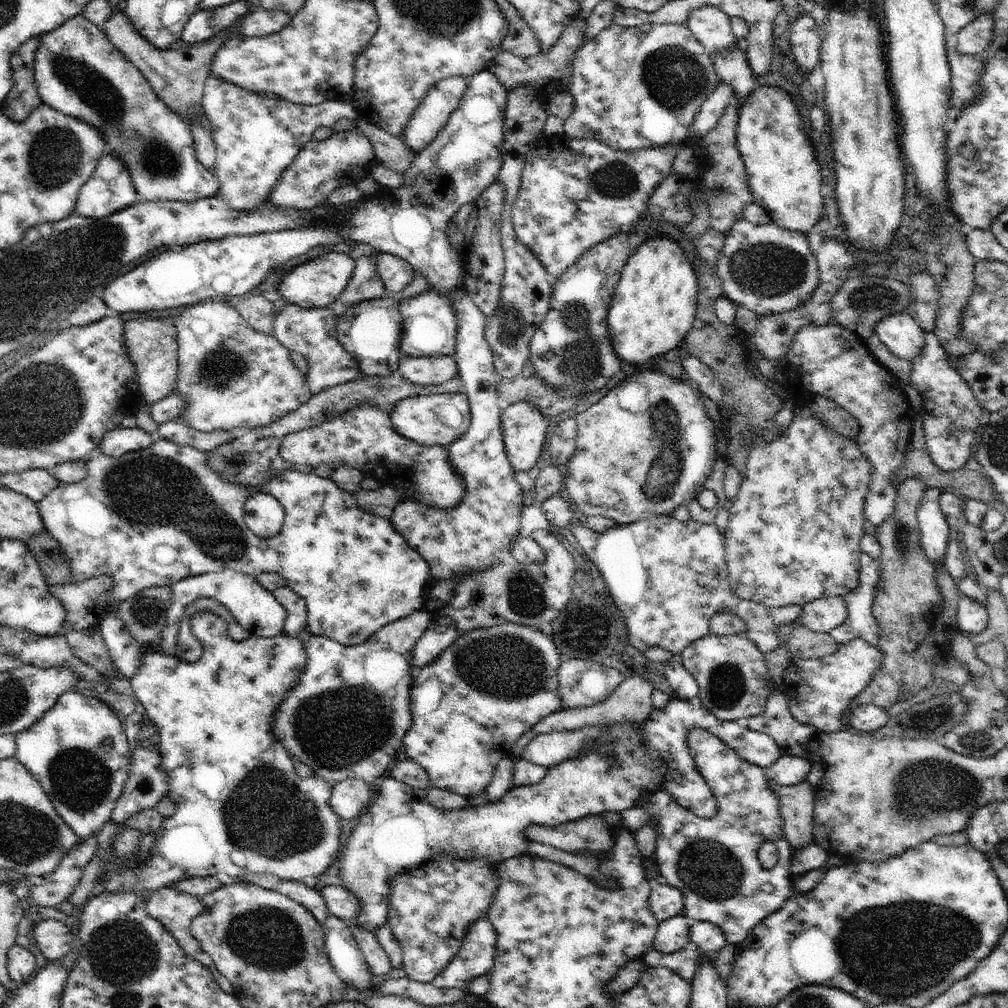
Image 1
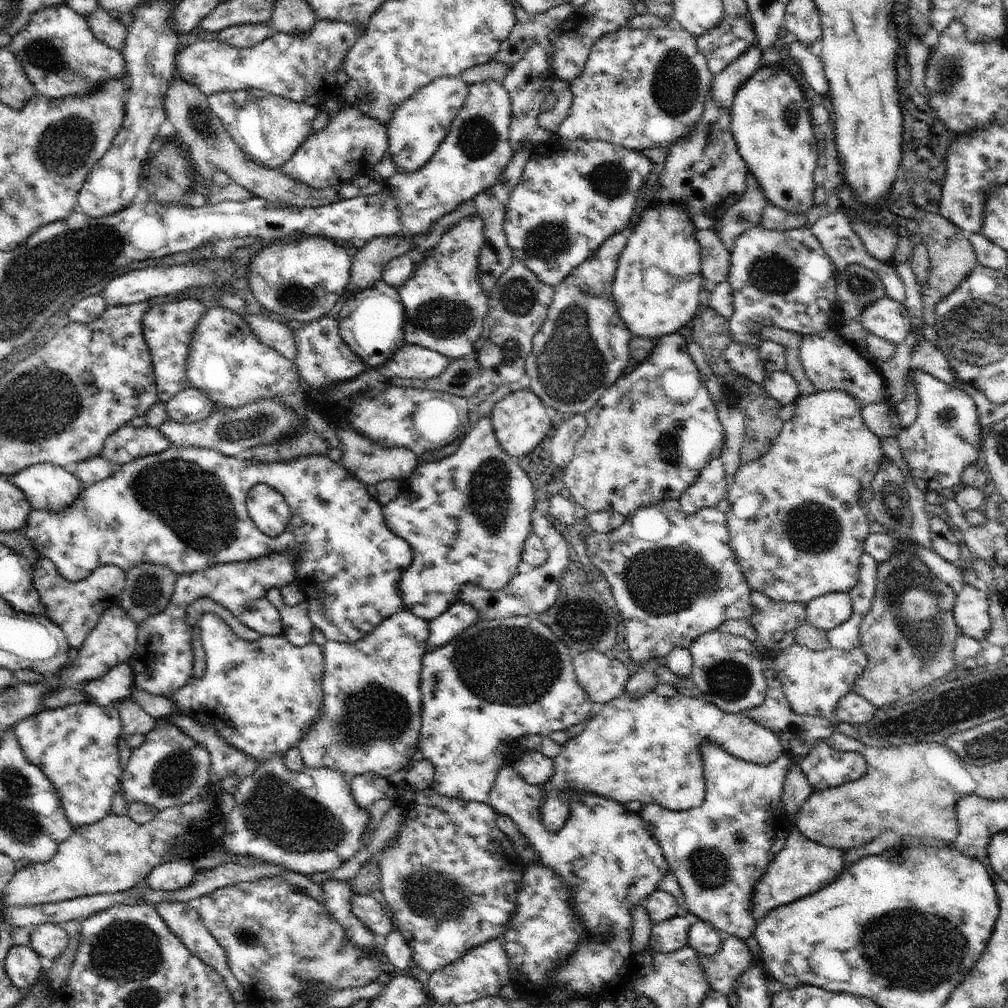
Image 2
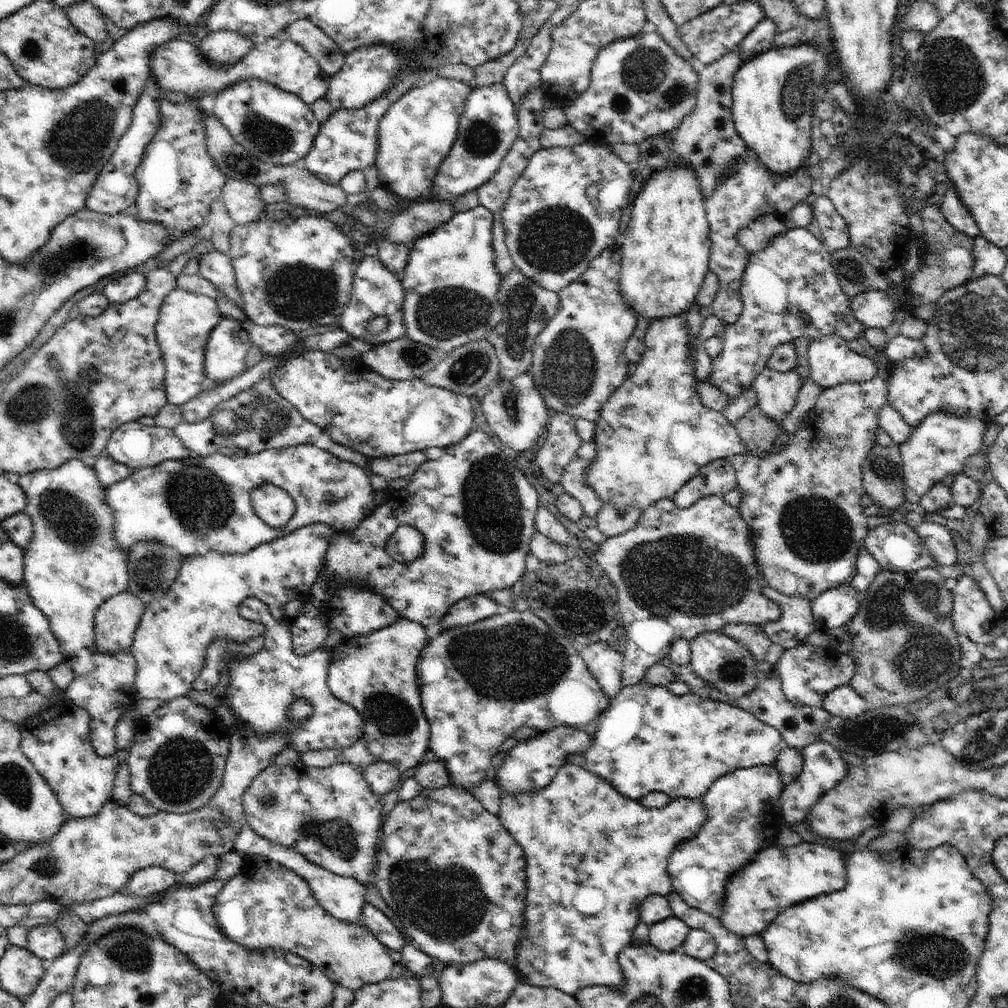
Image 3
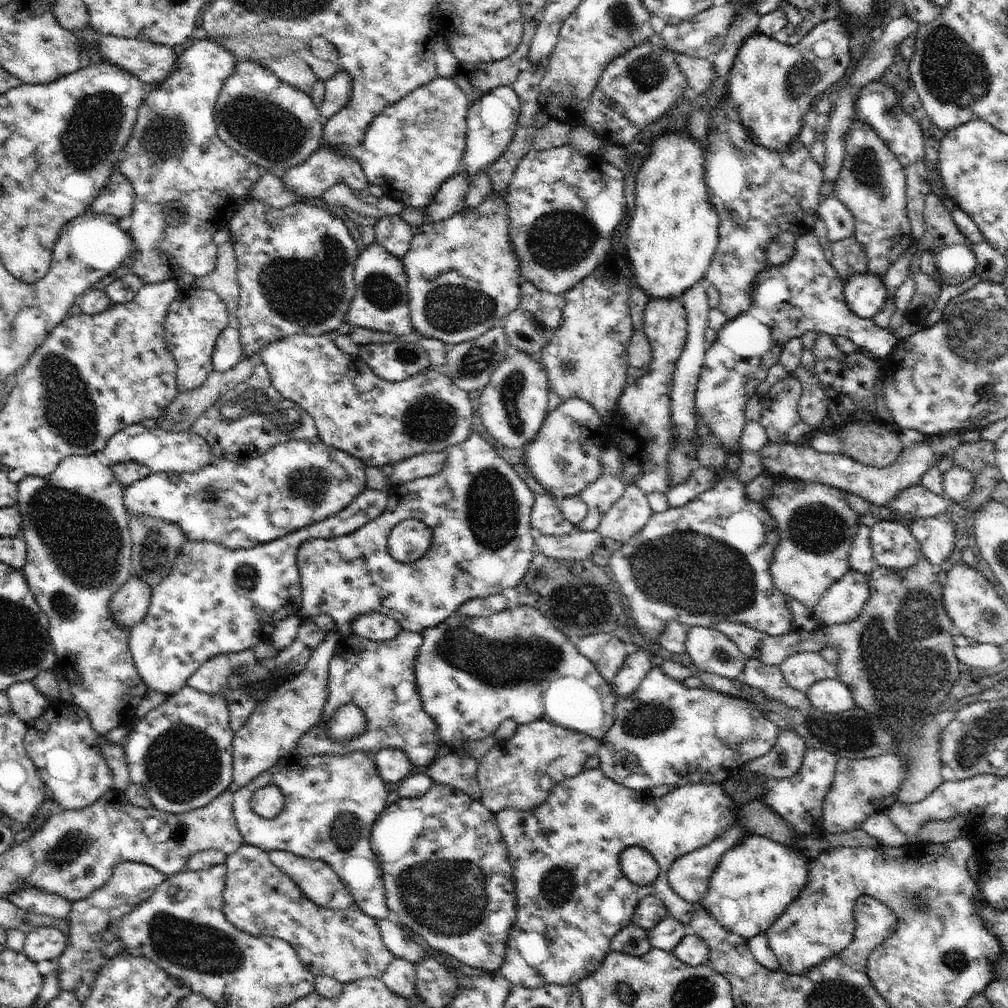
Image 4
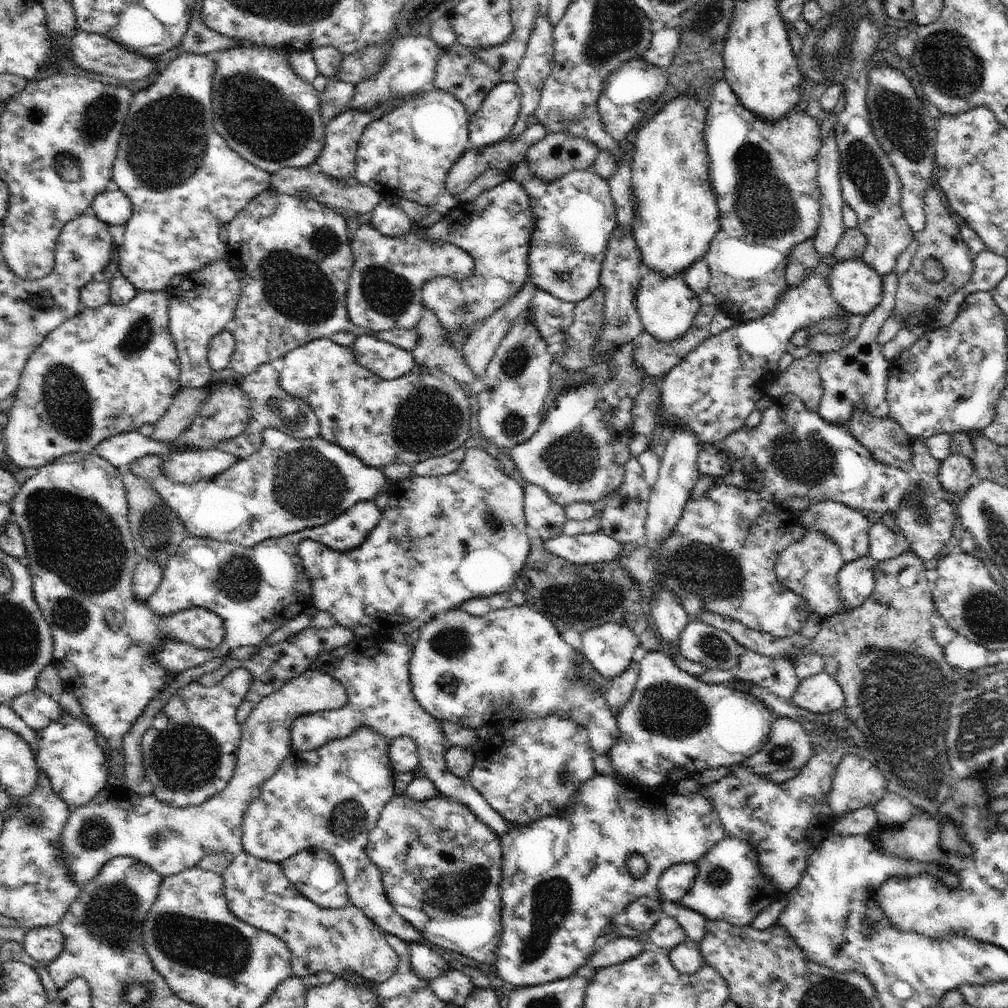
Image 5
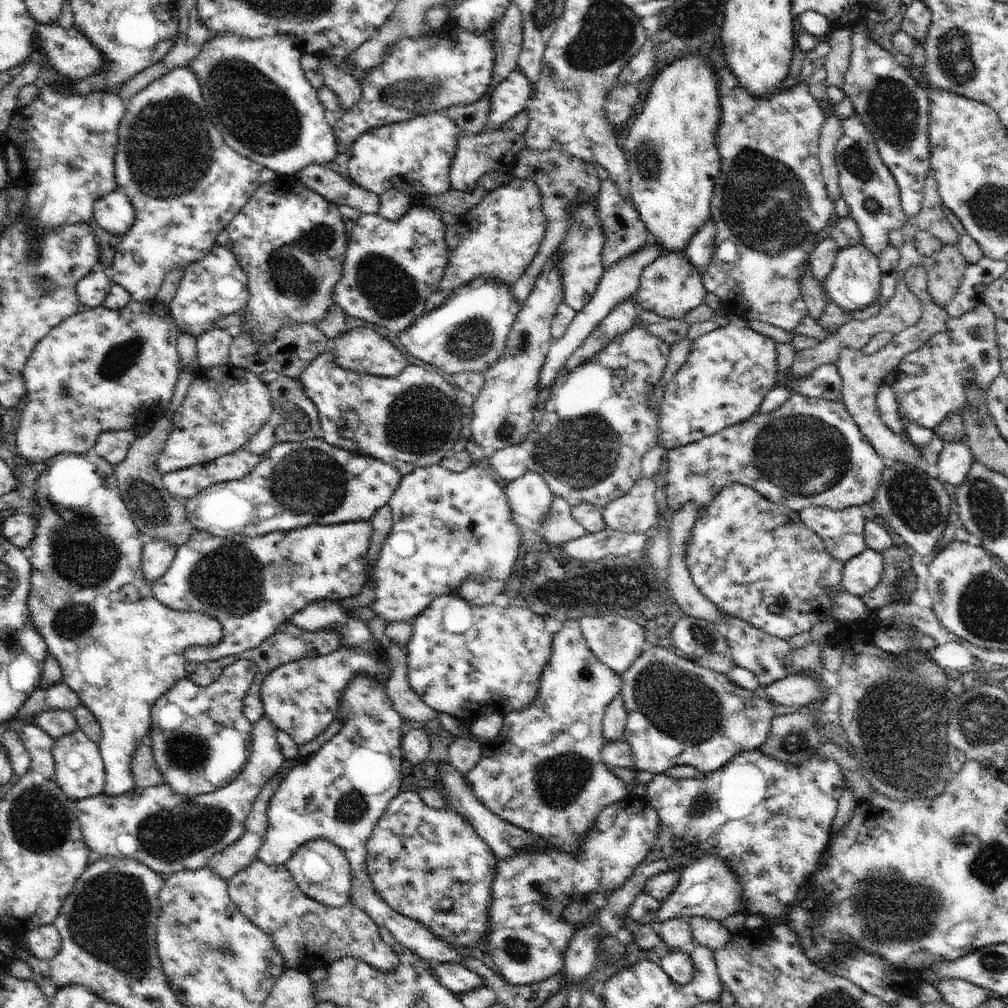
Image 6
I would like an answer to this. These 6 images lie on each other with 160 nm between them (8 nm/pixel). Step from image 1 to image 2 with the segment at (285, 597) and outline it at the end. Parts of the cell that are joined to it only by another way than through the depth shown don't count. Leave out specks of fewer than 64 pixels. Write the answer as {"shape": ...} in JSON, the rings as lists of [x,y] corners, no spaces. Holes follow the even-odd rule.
{"shape":[[[270,588],[266,593],[266,599],[270,601],[282,618],[283,635],[295,646],[303,647],[312,643],[312,630],[314,623],[309,617],[309,606],[306,601],[289,607],[284,603],[278,588]]]}

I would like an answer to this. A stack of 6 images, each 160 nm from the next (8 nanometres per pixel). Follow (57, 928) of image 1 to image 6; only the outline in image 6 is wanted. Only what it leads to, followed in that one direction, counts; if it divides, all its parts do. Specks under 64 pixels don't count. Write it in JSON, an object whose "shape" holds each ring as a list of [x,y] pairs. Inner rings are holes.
{"shape":[[[44,925],[24,934],[28,952],[38,958],[52,960],[61,949],[61,934],[53,925]]]}

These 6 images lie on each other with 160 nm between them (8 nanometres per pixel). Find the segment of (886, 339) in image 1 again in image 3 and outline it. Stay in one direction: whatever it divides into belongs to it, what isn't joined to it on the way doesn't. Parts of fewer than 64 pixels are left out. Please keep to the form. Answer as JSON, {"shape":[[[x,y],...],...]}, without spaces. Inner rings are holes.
{"shape":[[[865,290],[849,301],[854,316],[867,329],[885,329],[895,319],[895,300],[886,291]]]}

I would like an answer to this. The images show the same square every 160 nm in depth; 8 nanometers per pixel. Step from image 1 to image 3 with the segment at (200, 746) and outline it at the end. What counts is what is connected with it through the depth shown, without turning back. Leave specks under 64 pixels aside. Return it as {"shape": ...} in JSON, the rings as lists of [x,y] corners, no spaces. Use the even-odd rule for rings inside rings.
{"shape":[[[255,595],[247,596],[238,606],[238,613],[244,619],[263,623],[266,630],[260,652],[247,657],[227,653],[225,657],[238,659],[231,666],[230,685],[224,695],[233,708],[233,715],[238,719],[236,728],[248,729],[261,735],[286,733],[291,736],[291,746],[305,752],[324,748],[342,749],[360,740],[365,728],[364,717],[354,707],[338,700],[328,688],[330,650],[324,647],[313,650],[306,656],[298,656],[294,651],[294,637],[289,621],[274,620],[269,606]],[[296,699],[306,699],[314,707],[313,715],[300,725],[294,725],[287,717],[287,708]],[[334,763],[326,768],[305,767],[305,769],[302,769],[300,772],[290,770],[290,774],[284,774],[284,767],[272,764],[260,772],[258,776],[255,776],[255,779],[252,780],[248,785],[248,788],[244,791],[241,801],[244,821],[252,827],[252,830],[254,830],[258,836],[271,840],[273,843],[281,844],[286,848],[291,848],[304,856],[305,859],[308,859],[310,862],[313,862],[322,868],[328,869],[334,874],[352,877],[365,887],[368,886],[368,884],[375,886],[374,868],[376,868],[376,858],[374,858],[374,856],[377,856],[376,843],[379,839],[378,832],[380,832],[380,827],[384,817],[380,813],[382,812],[382,802],[380,802],[379,796],[371,789],[371,786],[364,778],[363,770],[356,768],[350,763]]]}

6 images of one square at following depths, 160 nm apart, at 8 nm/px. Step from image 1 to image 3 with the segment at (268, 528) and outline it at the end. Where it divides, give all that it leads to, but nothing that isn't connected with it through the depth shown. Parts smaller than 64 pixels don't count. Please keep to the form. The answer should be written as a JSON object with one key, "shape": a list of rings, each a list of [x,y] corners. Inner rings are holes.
{"shape":[[[264,483],[252,493],[252,506],[272,528],[282,528],[295,511],[294,499],[281,486],[272,483]]]}

